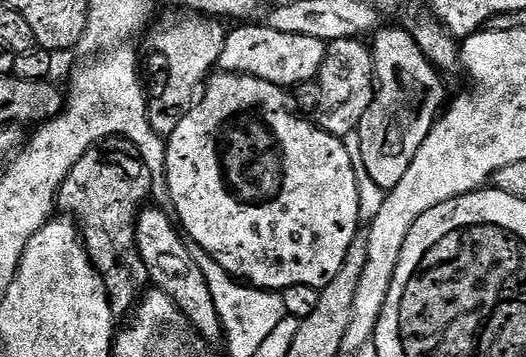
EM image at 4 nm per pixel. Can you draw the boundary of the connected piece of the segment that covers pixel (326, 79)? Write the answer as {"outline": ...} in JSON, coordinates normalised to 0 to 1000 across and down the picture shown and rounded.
{"outline":[[[684,109],[629,112],[624,115],[614,162],[614,185],[599,227],[603,246],[603,328],[599,345],[616,370],[627,370],[633,381],[662,384],[686,342],[703,283],[709,280],[713,227],[709,218],[709,148],[700,120]]]}

